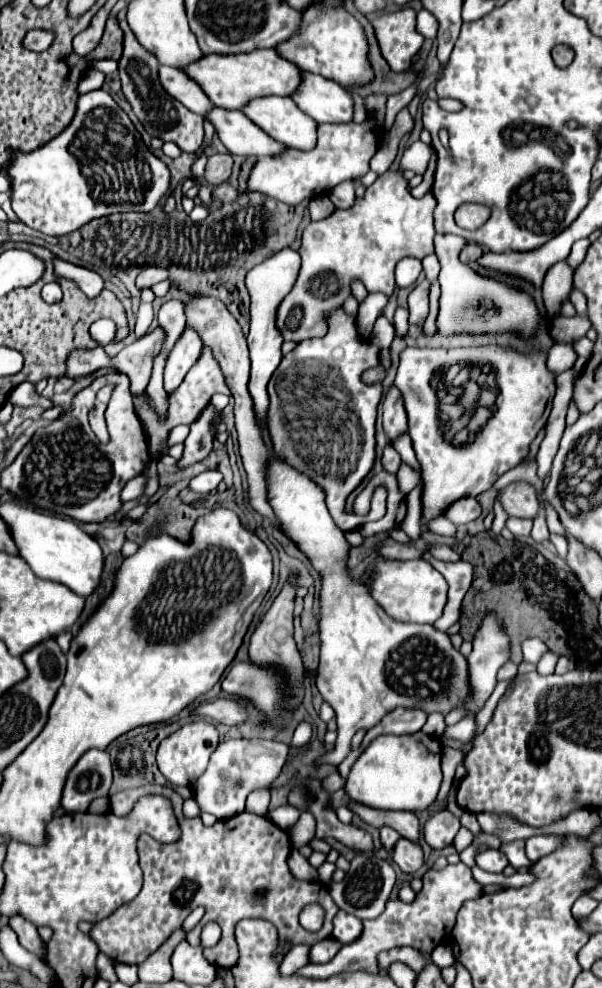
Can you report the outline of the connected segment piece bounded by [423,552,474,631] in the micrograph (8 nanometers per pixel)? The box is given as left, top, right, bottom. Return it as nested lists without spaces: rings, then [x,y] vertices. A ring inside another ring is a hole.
[[[429,552],[424,553],[423,558],[429,561],[448,581],[448,603],[444,607],[444,615],[440,621],[434,623],[434,629],[446,631],[450,625],[454,625],[458,621],[456,613],[460,613],[460,603],[466,595],[466,591],[470,589],[472,583],[472,565],[468,565],[466,561],[438,561]]]

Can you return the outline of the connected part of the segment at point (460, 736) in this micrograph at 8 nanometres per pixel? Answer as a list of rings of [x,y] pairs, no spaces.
[[[474,717],[470,719],[462,719],[456,725],[448,725],[442,733],[444,739],[452,739],[452,741],[470,741],[476,735],[476,723]]]

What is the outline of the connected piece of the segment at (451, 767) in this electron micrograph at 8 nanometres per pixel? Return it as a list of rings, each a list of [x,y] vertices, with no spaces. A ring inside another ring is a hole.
[[[444,749],[444,755],[442,755],[442,773],[444,773],[444,779],[442,779],[442,785],[440,785],[440,793],[436,797],[436,805],[438,809],[444,809],[446,805],[446,799],[448,799],[448,791],[452,787],[452,781],[454,781],[454,771],[456,771],[456,765],[462,761],[462,753],[458,749]]]

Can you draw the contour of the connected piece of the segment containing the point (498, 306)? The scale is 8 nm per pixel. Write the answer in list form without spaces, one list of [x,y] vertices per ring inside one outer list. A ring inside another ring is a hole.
[[[436,233],[434,247],[436,255],[440,259],[442,271],[440,271],[440,313],[438,313],[438,327],[444,333],[496,333],[496,331],[518,331],[524,335],[532,335],[536,327],[540,325],[538,309],[534,301],[518,291],[512,289],[496,279],[486,279],[478,273],[474,273],[470,267],[460,263],[459,254],[466,241],[458,235],[448,233]]]

